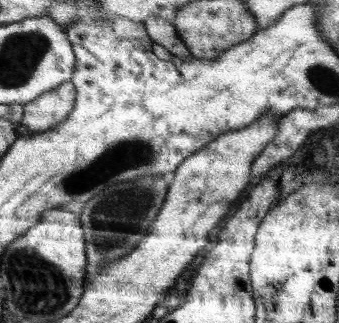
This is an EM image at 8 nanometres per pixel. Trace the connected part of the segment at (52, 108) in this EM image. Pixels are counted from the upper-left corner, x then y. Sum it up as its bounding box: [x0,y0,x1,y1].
[20,81,76,134]

